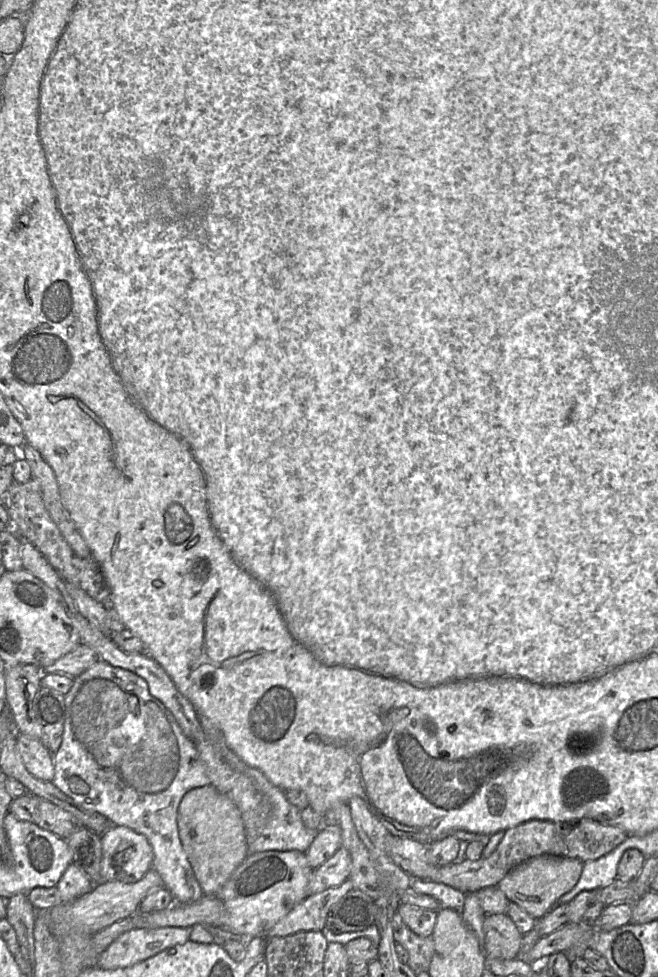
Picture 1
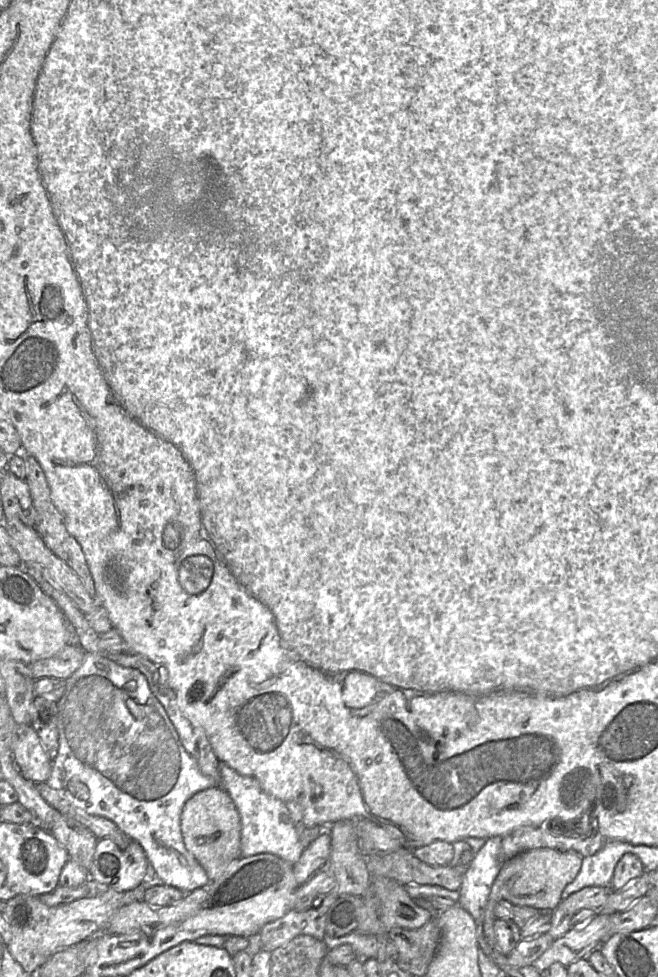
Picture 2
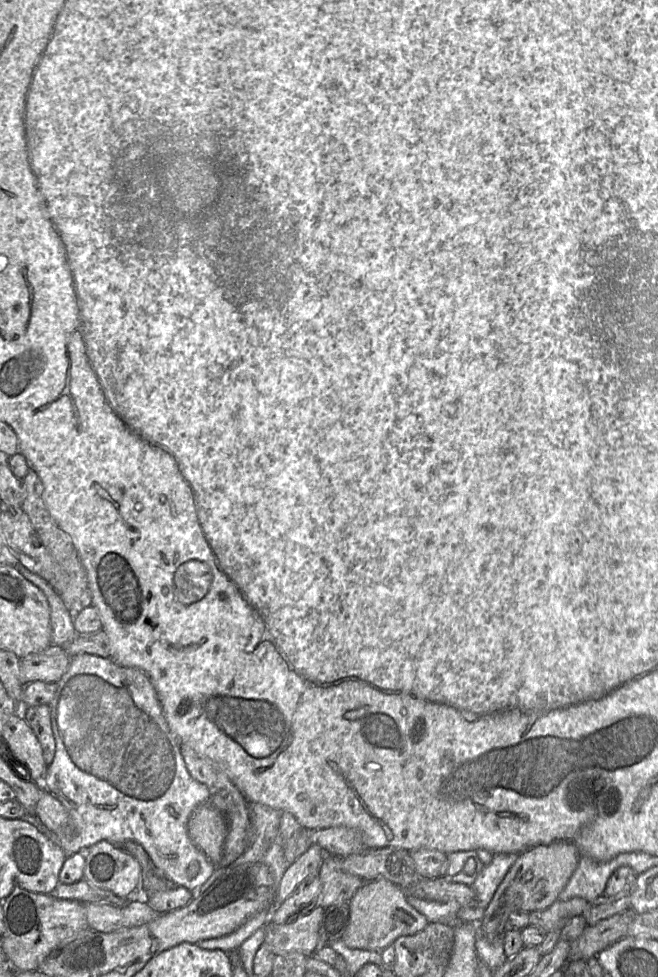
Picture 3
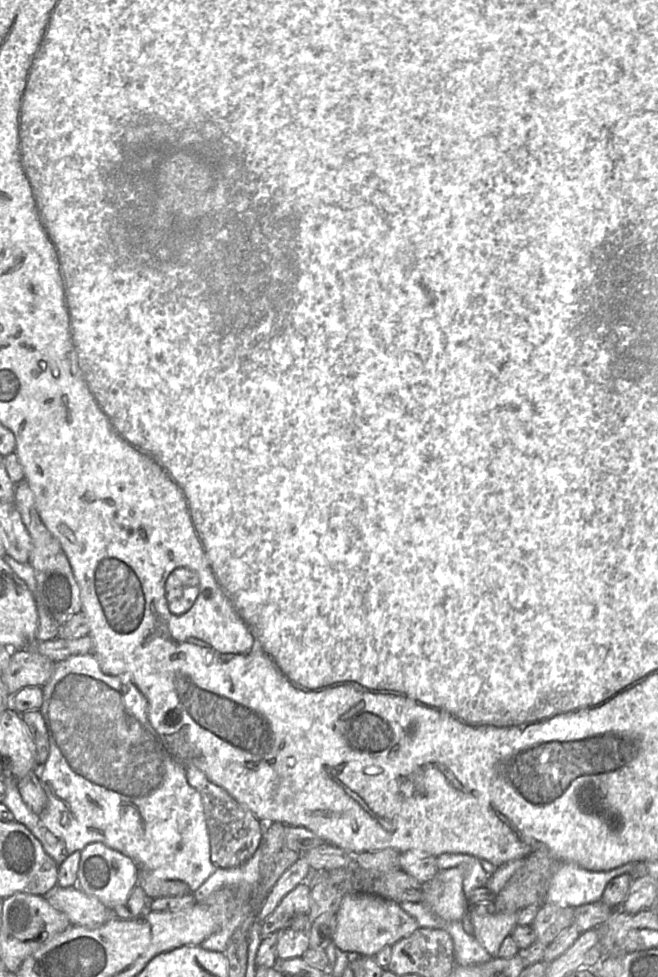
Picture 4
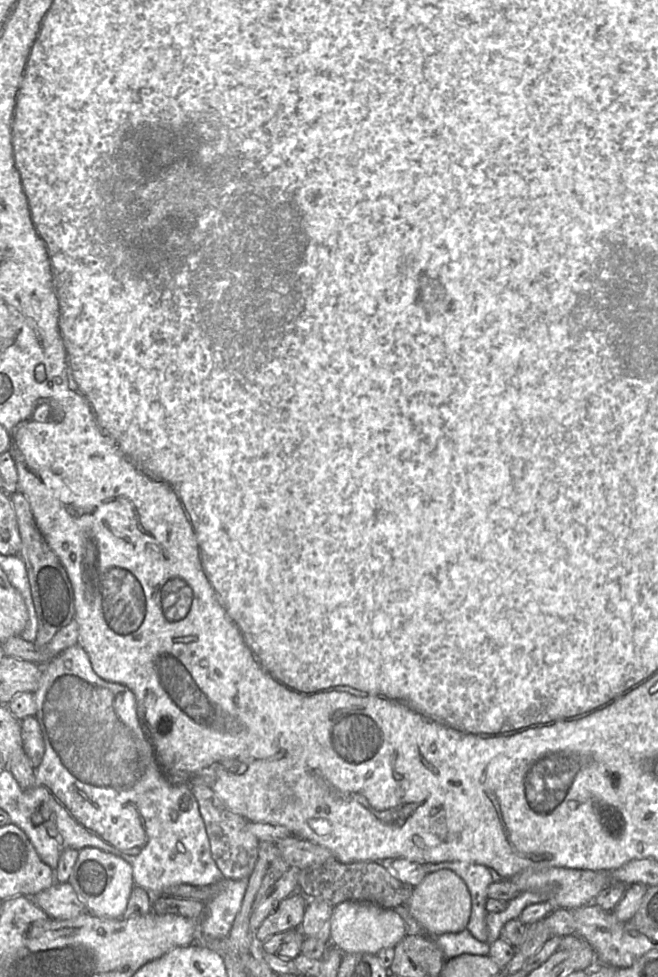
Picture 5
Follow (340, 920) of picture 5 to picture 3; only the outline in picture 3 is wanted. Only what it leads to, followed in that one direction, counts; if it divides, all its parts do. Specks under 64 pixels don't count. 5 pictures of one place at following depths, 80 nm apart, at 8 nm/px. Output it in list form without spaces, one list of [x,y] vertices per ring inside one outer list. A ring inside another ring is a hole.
[[[386,879],[365,882],[349,906],[350,920],[341,940],[351,949],[381,952],[398,937],[416,934],[428,924],[427,918],[409,904],[405,890]]]

